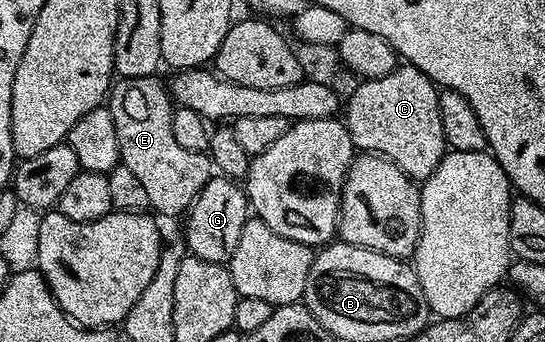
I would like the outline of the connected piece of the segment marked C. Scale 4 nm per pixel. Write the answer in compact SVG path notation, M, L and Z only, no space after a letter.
M402 63L380 79L362 79L357 84L344 105L346 130L352 135L355 150L379 153L415 182L425 181L448 152L444 127L440 127L439 90L434 82L415 65Z

